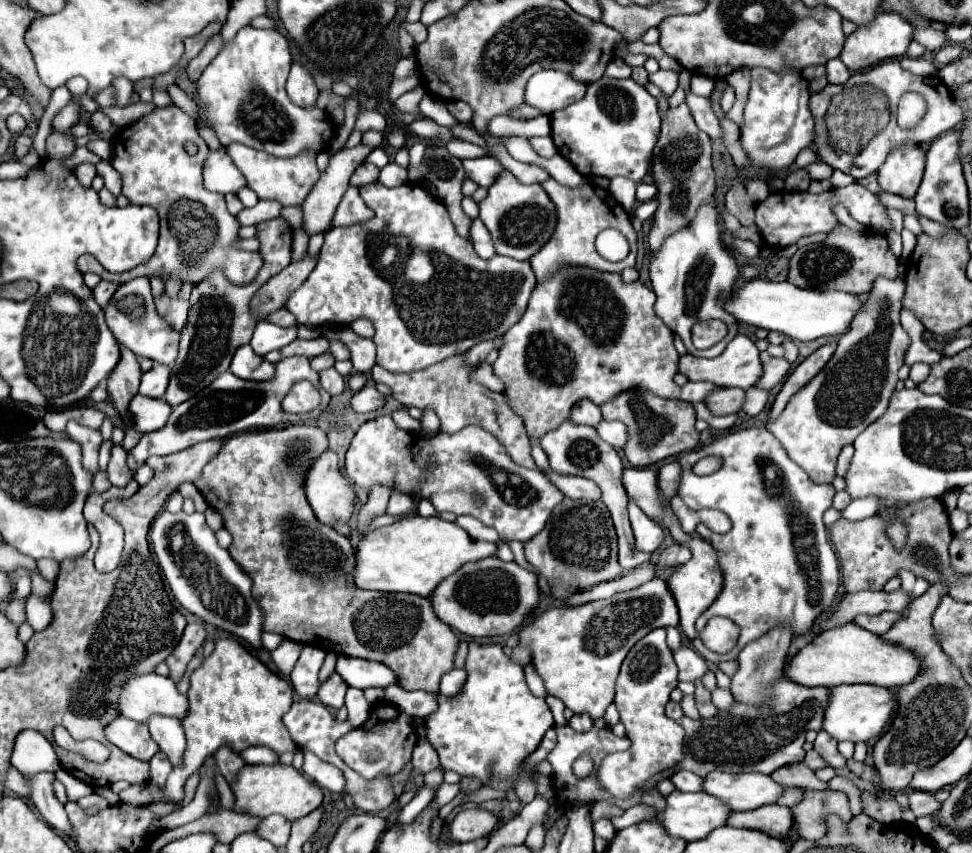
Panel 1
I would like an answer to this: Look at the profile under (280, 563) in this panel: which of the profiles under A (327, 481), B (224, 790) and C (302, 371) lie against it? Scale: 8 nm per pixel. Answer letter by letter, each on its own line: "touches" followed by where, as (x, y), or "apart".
A: touches (305, 495)
B: apart
C: touches (253, 430)

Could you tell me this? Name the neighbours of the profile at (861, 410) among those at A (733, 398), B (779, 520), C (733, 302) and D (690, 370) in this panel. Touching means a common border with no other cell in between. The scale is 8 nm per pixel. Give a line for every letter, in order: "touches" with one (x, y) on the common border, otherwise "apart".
A: apart
B: touches (792, 459)
C: touches (850, 322)
D: apart

